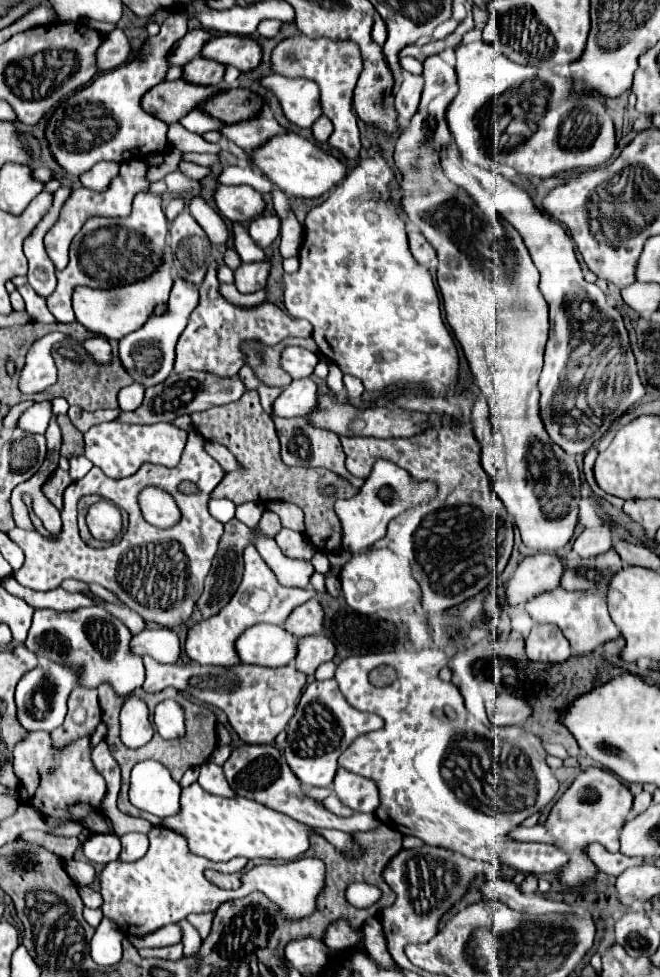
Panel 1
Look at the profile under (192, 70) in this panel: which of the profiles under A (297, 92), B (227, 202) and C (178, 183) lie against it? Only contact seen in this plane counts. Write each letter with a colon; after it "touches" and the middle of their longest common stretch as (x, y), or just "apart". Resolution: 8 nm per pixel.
A: apart
B: apart
C: apart

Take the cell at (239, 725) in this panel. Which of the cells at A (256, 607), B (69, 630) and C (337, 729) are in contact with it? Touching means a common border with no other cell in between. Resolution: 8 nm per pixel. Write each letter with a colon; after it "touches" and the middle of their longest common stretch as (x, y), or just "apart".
A: touches (215, 665)
B: touches (144, 670)
C: touches (295, 706)

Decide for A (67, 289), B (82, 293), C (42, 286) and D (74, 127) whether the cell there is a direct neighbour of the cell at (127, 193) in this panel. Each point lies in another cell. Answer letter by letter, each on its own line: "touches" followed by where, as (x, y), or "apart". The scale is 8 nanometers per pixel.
A: touches (95, 216)
B: apart
C: touches (50, 229)
D: touches (135, 157)

